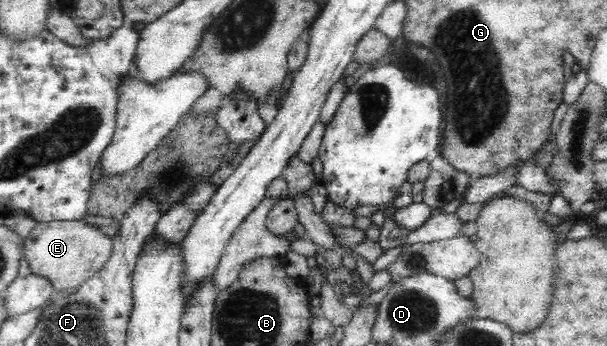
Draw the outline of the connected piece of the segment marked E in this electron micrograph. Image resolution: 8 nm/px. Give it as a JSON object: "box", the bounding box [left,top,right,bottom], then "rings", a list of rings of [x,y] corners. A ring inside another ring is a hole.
{"box":[23,220,112,291],"rings":[[[84,220],[38,222],[23,240],[23,255],[30,270],[51,282],[54,291],[74,291],[92,278],[112,254],[112,238]]]}

